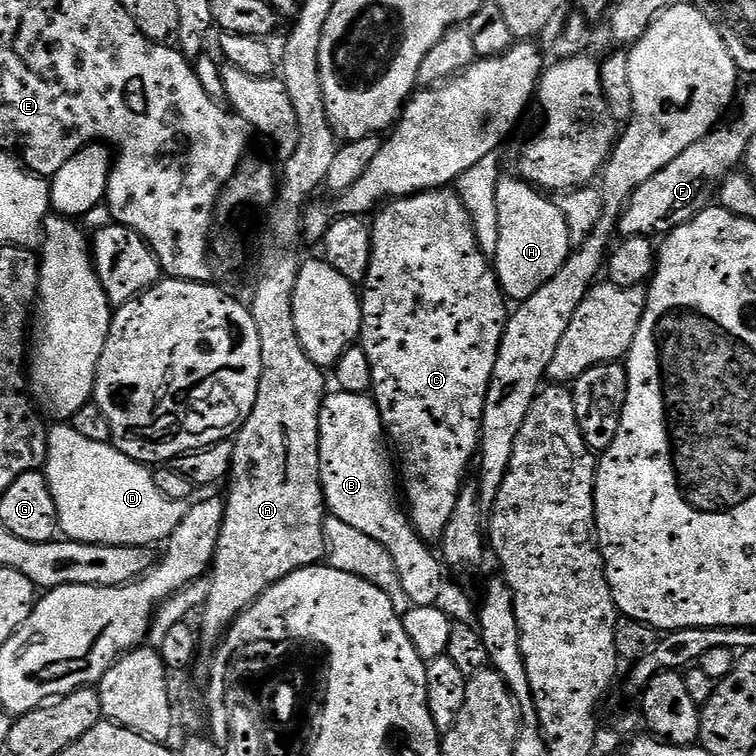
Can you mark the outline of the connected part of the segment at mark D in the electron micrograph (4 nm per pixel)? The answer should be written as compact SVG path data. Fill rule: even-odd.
M56 422L48 430L46 475L56 503L61 533L83 544L135 544L153 546L167 541L182 522L189 505L171 500L156 485L151 467L131 460L112 444L82 438L71 423Z

